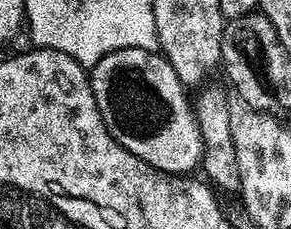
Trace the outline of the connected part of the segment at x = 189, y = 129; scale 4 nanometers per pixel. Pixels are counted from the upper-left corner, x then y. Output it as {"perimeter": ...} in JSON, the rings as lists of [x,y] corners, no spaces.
{"perimeter":[[[122,48],[118,52],[110,52],[106,56],[102,56],[102,60],[98,60],[98,64],[91,67],[90,77],[92,79],[94,100],[98,104],[98,112],[106,124],[106,128],[110,132],[110,136],[114,136],[114,140],[118,140],[118,144],[122,144],[122,148],[126,148],[130,152],[134,152],[134,156],[138,156],[138,160],[146,160],[146,164],[150,164],[154,168],[158,168],[167,174],[188,176],[195,171],[192,170],[195,166],[197,169],[197,167],[201,165],[204,156],[204,141],[202,140],[200,129],[196,123],[196,111],[190,98],[188,102],[189,91],[186,89],[184,83],[178,80],[178,72],[174,72],[174,68],[168,63],[168,60],[164,57],[163,53],[155,50],[143,50],[142,48]]]}

